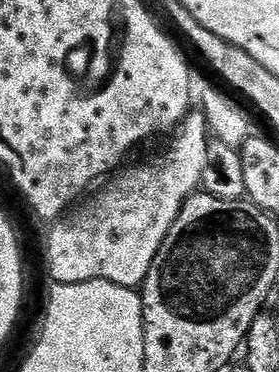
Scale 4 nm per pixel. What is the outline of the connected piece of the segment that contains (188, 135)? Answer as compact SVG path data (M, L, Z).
M202 112L188 113L170 138L171 146L160 157L120 168L98 192L54 222L47 237L50 280L57 285L108 281L138 290L149 275L149 267L153 267L153 259L157 259L157 251L161 251L161 243L165 243L165 235L169 235L181 207L200 192L208 140L207 120Z

